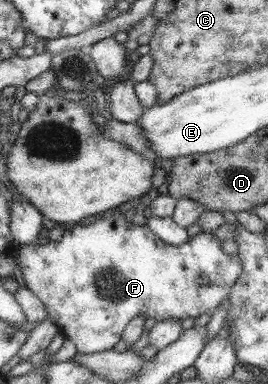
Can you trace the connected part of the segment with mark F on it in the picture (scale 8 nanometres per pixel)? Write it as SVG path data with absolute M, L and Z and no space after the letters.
M115 213L111 217L97 219L94 223L89 223L84 227L75 225L72 231L65 231L59 241L49 242L47 245L38 245L37 243L29 245L20 245L17 253L17 268L21 271L21 275L25 281L25 288L29 290L35 297L41 300L46 311L46 317L49 318L60 330L65 339L71 341L76 353L81 355L85 353L98 353L101 351L111 350L115 344L121 339L126 323L140 315L144 319L155 319L163 321L164 319L183 320L187 317L197 317L202 313L211 313L223 299L226 299L229 288L237 282L239 274L241 274L241 263L237 254L227 255L221 250L221 241L213 232L199 232L187 242L181 245L167 245L158 239L149 231L145 225L134 225L132 221L127 222L123 214Z

